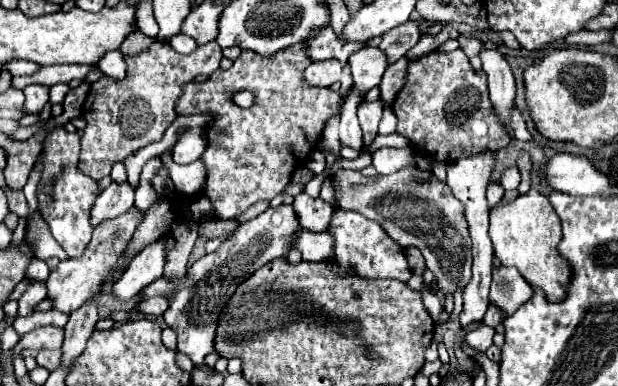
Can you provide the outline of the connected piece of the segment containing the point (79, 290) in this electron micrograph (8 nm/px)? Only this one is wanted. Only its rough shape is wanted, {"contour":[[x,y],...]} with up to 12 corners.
{"contour":[[136,208],[102,222],[80,258],[48,276],[52,308],[92,298],[126,250]]}

